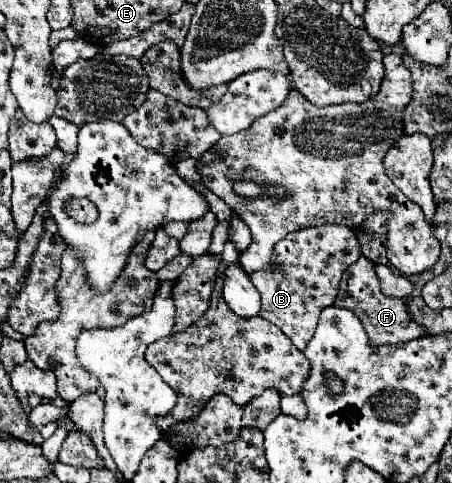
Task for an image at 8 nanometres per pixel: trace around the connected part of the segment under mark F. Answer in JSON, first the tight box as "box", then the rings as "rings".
{"box":[335,257,427,347],"rings":[[[359,257],[357,263],[353,263],[345,269],[343,281],[339,285],[339,295],[335,299],[335,307],[347,307],[359,317],[359,321],[363,323],[373,347],[407,343],[411,339],[419,339],[419,337],[427,335],[427,329],[421,327],[419,323],[415,323],[415,319],[411,317],[405,299],[387,297],[381,291],[381,281],[375,273],[375,263],[367,257]]]}

